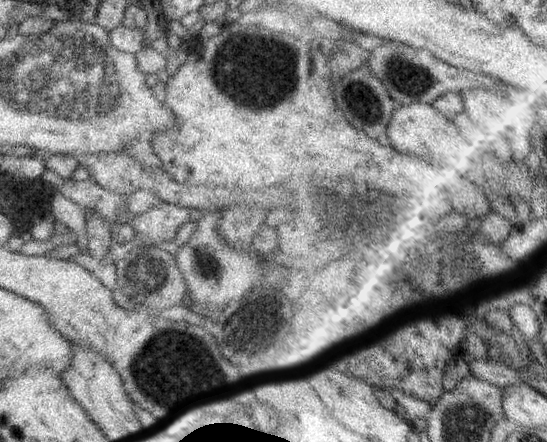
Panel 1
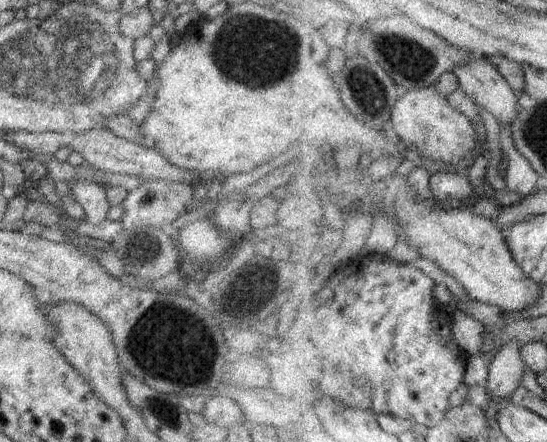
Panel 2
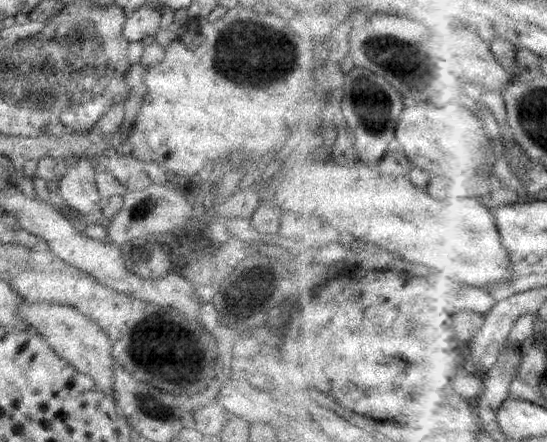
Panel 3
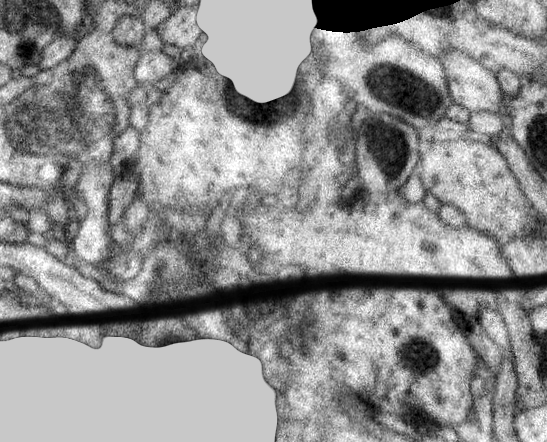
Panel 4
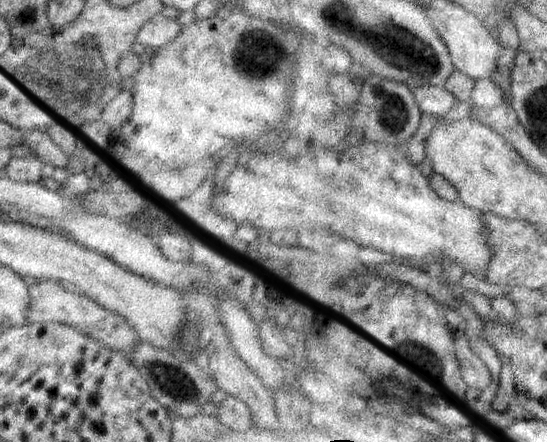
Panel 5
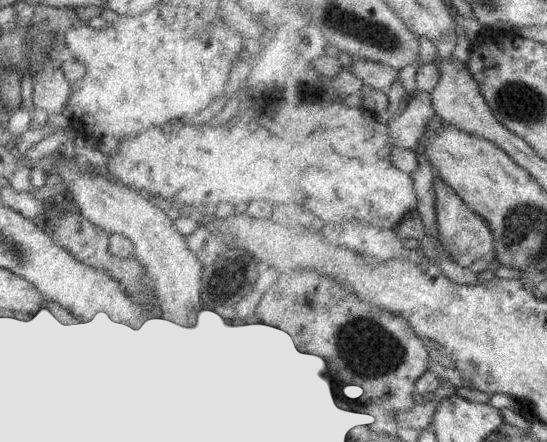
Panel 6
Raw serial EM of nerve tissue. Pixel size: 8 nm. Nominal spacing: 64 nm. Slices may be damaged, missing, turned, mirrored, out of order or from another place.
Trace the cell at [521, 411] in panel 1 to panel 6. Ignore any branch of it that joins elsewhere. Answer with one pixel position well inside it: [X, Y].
[463, 427]

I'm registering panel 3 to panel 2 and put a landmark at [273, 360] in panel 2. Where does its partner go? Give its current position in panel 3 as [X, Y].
[273, 368]

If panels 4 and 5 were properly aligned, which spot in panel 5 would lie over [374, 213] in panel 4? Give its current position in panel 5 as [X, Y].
[370, 176]

